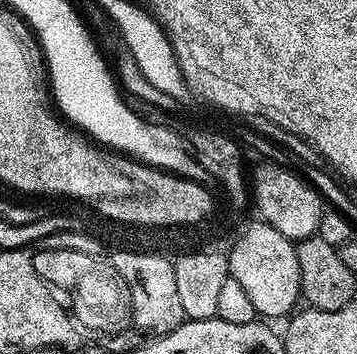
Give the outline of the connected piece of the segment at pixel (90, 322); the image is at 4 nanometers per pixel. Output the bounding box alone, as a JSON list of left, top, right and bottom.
[31,247,134,335]

